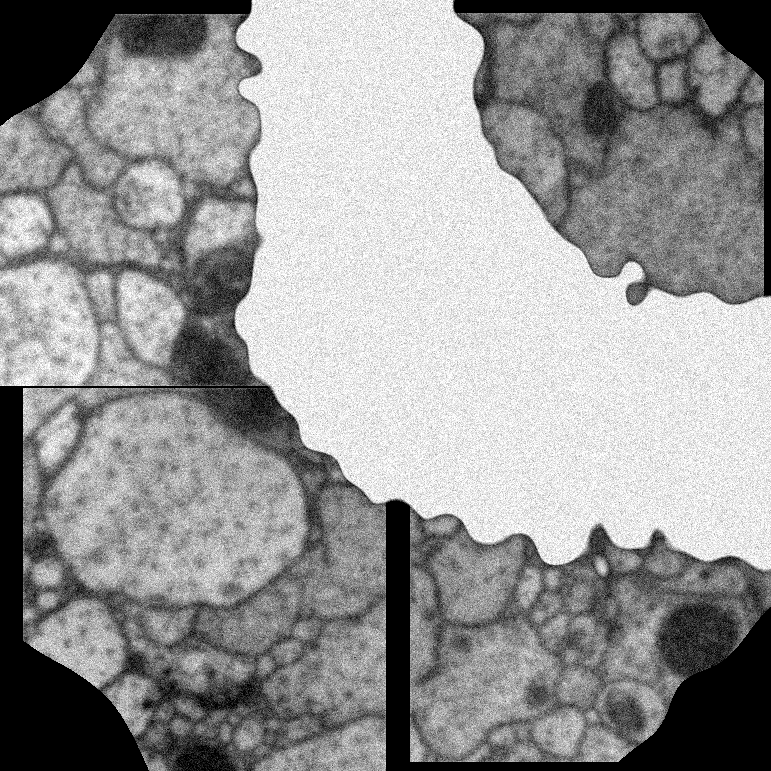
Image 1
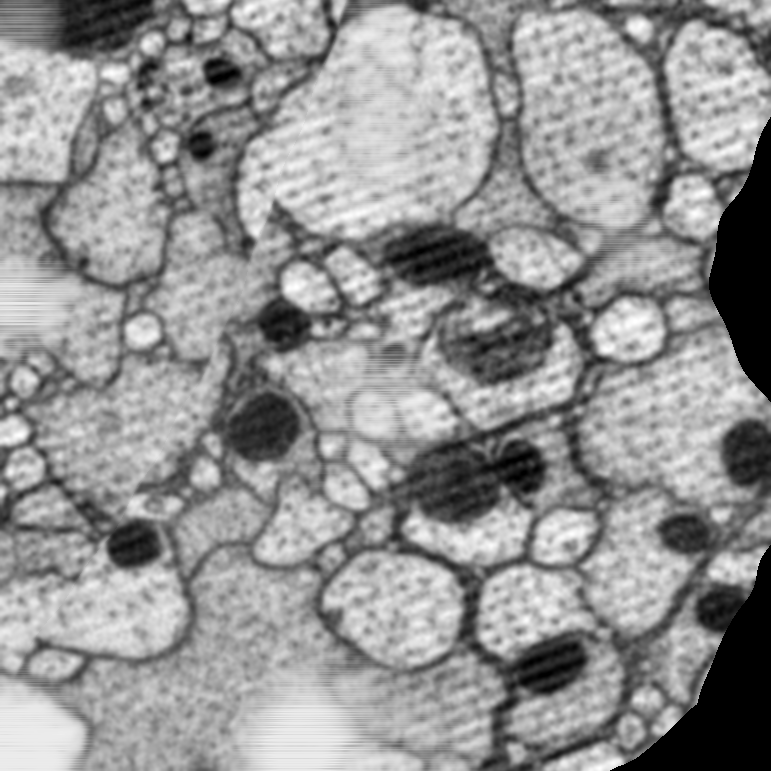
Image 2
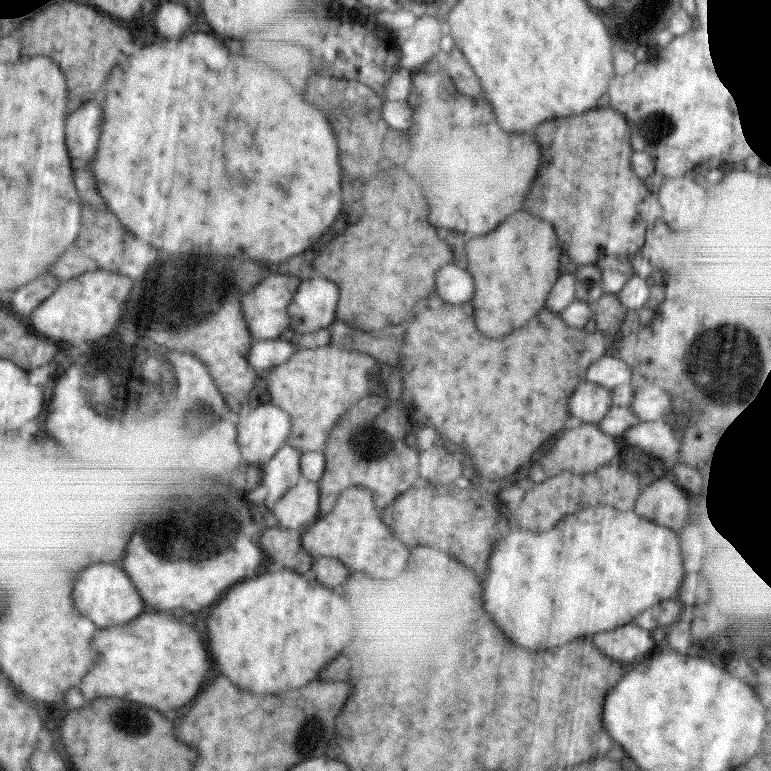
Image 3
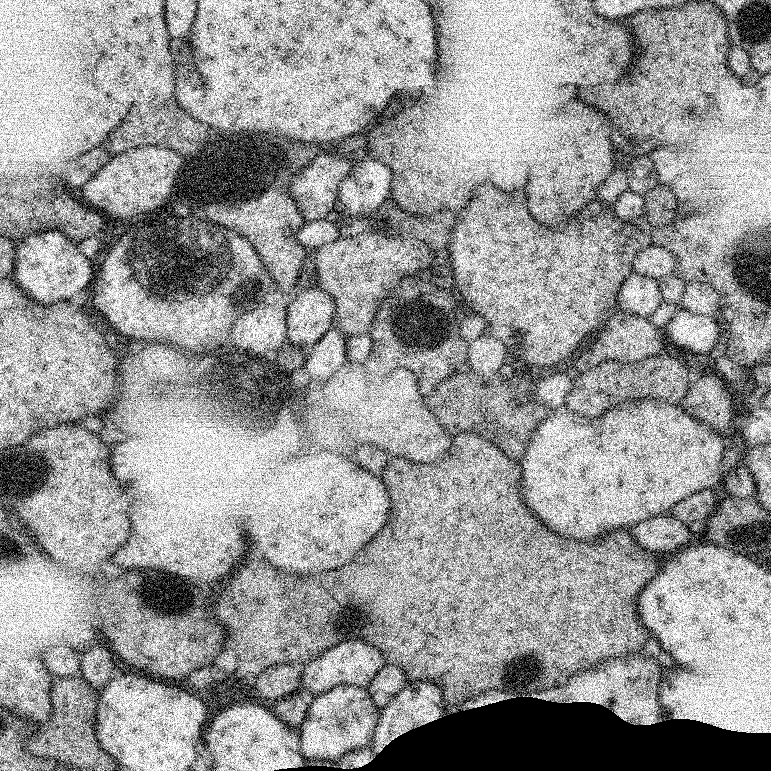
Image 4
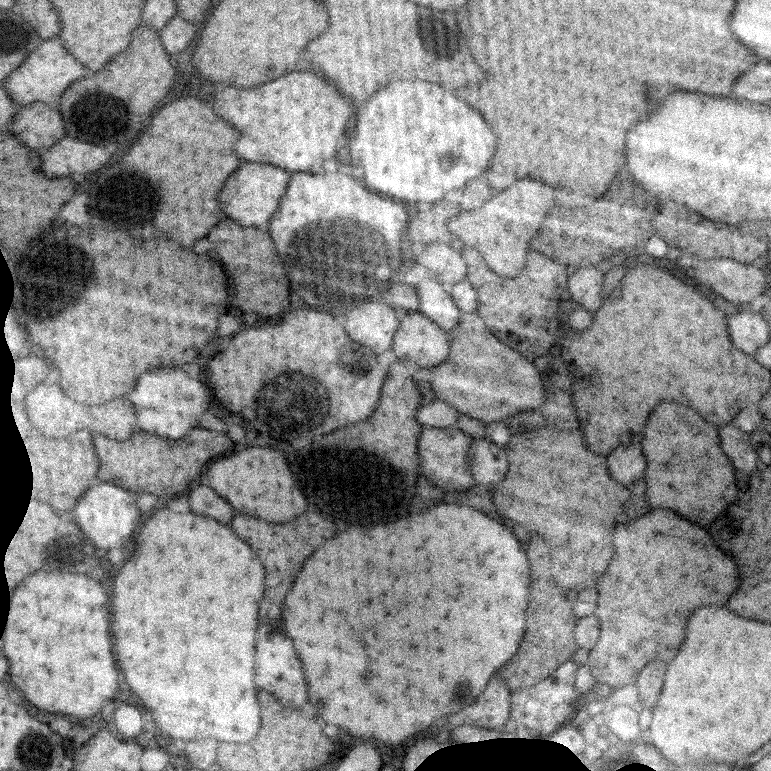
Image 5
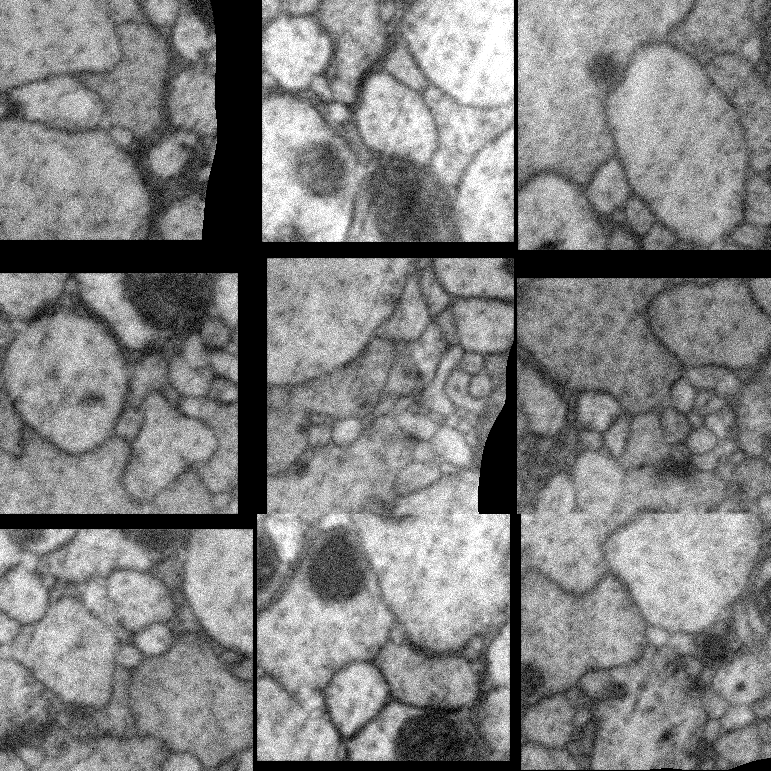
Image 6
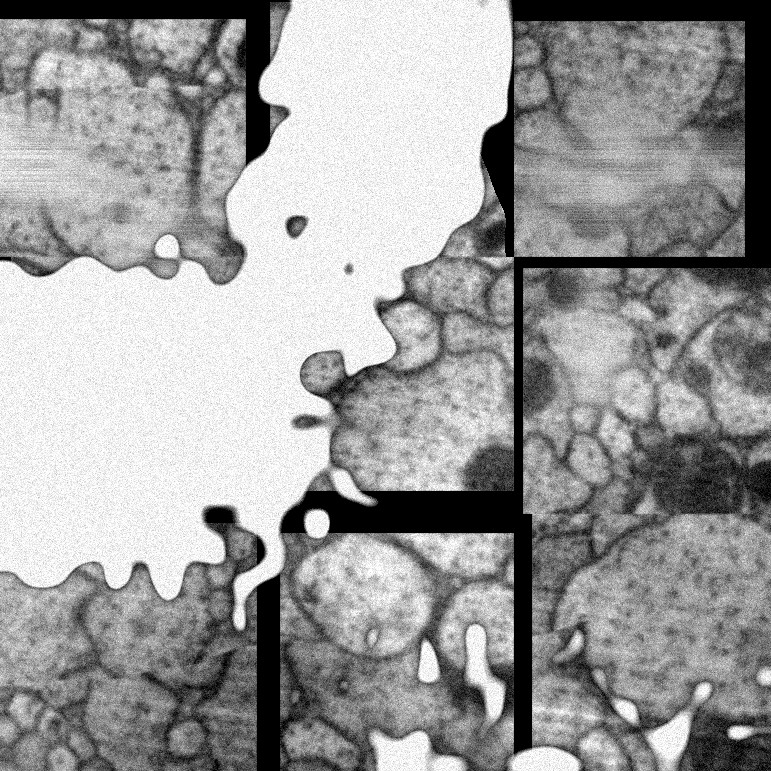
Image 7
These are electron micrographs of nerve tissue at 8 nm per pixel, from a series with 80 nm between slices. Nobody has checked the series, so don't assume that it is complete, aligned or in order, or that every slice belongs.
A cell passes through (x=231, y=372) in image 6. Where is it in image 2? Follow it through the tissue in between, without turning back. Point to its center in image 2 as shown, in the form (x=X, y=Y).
(x=370, y=460)

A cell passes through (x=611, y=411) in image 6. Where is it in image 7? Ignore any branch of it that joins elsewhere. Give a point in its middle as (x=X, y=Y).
(x=532, y=89)

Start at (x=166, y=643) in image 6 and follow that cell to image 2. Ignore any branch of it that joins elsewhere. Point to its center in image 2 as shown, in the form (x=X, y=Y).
(x=306, y=284)

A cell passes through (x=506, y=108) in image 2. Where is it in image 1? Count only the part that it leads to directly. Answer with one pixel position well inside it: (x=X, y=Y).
(x=55, y=441)

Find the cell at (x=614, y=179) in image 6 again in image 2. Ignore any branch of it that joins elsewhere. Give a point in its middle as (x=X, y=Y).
(x=56, y=666)

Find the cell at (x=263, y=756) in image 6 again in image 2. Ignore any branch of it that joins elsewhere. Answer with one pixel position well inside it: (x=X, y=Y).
(x=521, y=606)

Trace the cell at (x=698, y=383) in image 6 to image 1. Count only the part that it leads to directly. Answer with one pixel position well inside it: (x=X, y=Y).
(x=529, y=583)

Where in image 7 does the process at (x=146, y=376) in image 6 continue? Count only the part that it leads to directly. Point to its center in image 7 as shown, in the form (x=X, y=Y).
(x=609, y=503)

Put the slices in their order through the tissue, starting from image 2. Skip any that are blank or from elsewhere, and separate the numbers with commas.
2, 7, 4, 3, 1, 5, 6

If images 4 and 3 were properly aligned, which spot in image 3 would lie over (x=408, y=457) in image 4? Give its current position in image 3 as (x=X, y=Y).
(x=360, y=576)

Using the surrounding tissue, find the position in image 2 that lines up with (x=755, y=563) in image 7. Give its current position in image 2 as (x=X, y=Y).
(x=433, y=52)

